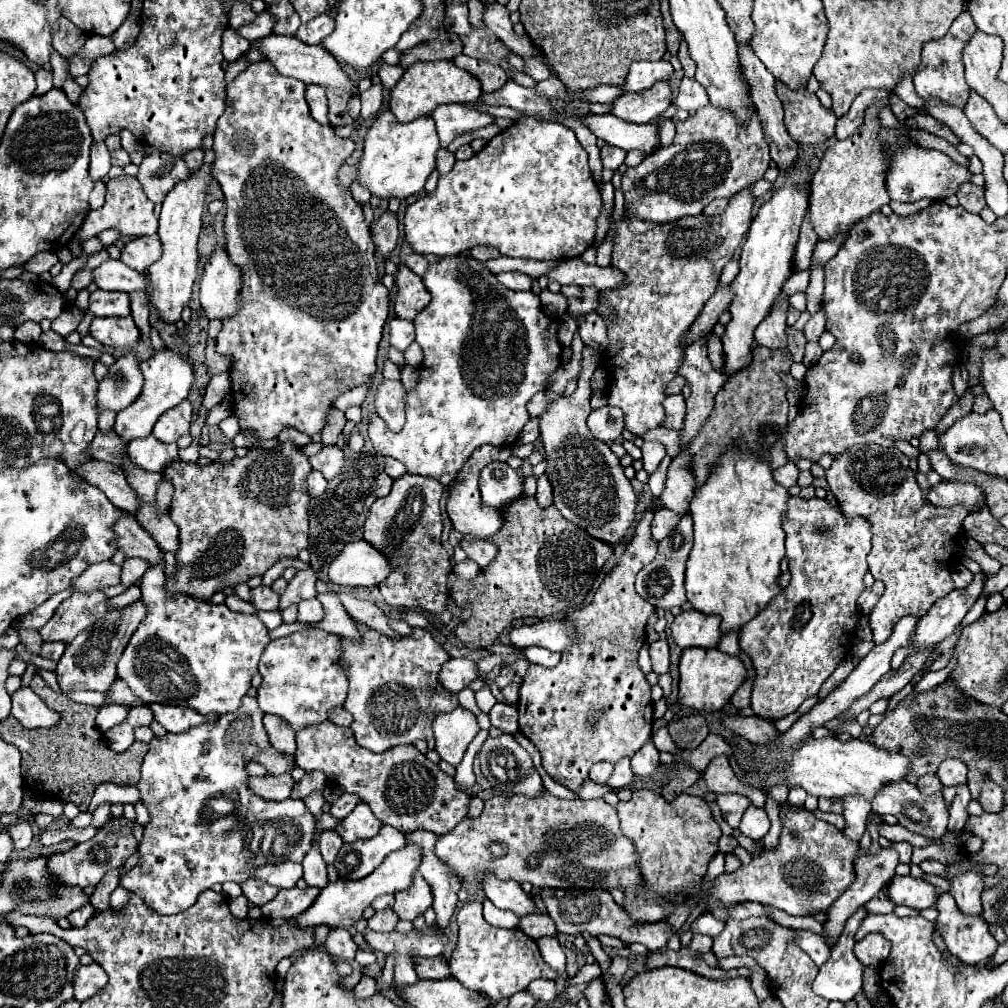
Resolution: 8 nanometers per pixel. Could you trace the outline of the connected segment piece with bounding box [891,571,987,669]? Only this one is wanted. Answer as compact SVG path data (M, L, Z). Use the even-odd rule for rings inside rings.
M979 571L975 573L973 581L969 583L969 587L957 591L953 589L947 597L941 597L933 603L933 607L919 619L917 623L917 633L913 635L909 647L899 649L893 655L891 661L891 669L899 669L901 663L905 661L905 657L915 649L915 647L929 647L929 645L937 645L941 643L945 637L949 637L955 627L963 621L963 617L967 615L967 611L973 607L973 603L977 601L977 597L983 591L983 583L987 579L987 573Z

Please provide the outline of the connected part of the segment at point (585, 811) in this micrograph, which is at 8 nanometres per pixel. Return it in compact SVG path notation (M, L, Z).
M541 791L541 797L491 797L479 817L465 817L449 833L439 835L435 857L453 869L461 883L477 889L487 869L501 881L529 881L537 889L641 889L635 849L619 831L615 807L603 799L567 801L549 791Z

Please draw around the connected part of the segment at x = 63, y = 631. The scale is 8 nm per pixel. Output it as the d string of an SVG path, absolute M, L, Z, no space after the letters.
M75 591L55 609L55 615L39 629L39 635L43 641L71 643L75 635L91 627L105 611L107 611L107 597L101 591L93 593Z

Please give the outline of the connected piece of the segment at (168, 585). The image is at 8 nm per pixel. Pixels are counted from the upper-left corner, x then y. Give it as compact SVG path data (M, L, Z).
M291 441L273 447L253 447L245 457L235 457L225 465L209 463L199 467L197 463L175 461L165 471L165 477L175 487L169 515L179 527L179 551L175 553L177 571L165 579L165 589L191 595L193 599L211 599L213 593L237 587L251 577L261 577L283 557L297 557L299 549L307 547L309 493L305 479L309 471L309 457Z

